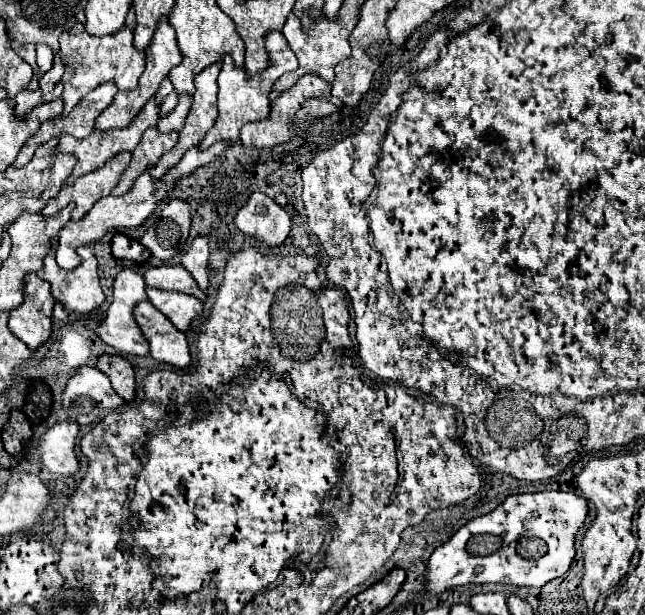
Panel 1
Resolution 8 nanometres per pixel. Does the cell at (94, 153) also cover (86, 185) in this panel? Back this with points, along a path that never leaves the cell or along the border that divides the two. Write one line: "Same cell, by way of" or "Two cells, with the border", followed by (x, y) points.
Two cells, with the border (66, 183), (73, 183), (81, 176), (95, 173), (95, 170), (99, 170), (100, 167), (103, 167), (117, 154), (132, 153)

